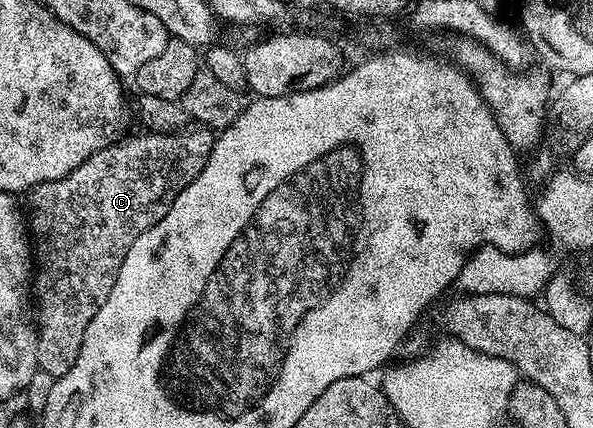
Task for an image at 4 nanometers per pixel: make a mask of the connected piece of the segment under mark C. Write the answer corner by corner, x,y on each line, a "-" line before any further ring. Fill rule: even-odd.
195,126
190,130
173,133
157,133
147,130
142,134
144,136
128,135
115,144
105,146
105,150
97,150
97,154
93,154
85,162
81,162
81,166
77,166
77,170
65,174
65,178
41,182
26,193
25,212
29,217
29,236
33,241
33,304
36,309
39,307
35,333
37,362
39,369
48,371
56,378
69,374
69,370
73,370
73,362
77,362
77,354
81,354
81,338
85,338
85,330
89,326
93,314
97,314
97,310
101,310
105,298
109,298
109,290
113,290
113,282
117,282
117,274
121,270
121,262
125,258
129,246
133,246
133,242
137,242
137,238
141,238
141,234
145,234
145,230
149,230
157,222
161,222
161,218
165,218
169,206
173,206
177,194
181,194
181,190
185,190
185,186
189,186
189,182
193,182
193,178
197,178
197,174
201,174
201,170
205,170
205,162
209,162
209,154
213,150
216,137
216,133
206,126

